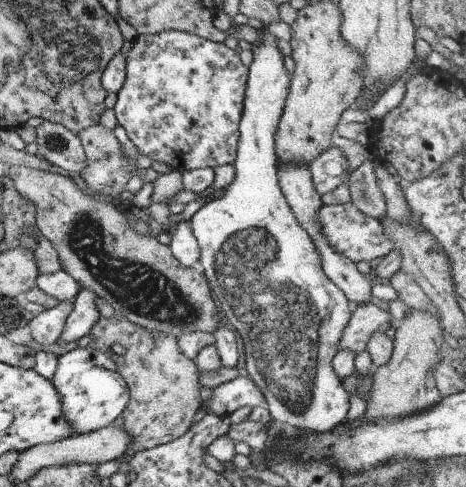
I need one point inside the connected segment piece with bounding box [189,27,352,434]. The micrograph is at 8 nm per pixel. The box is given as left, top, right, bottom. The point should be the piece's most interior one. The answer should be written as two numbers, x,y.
260,265

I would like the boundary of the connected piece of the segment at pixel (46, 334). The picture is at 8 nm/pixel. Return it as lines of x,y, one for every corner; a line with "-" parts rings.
67,300
32,317
25,323
29,327
31,338
41,346
55,344
63,332
65,319
72,308
73,302

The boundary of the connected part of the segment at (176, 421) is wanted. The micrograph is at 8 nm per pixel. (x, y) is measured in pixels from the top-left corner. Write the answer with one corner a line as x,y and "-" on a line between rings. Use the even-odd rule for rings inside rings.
118,313
111,318
100,316
88,334
93,340
89,345
115,362
119,376
127,384
129,400
122,410
123,423
120,426
129,436
124,455
130,457
143,449
155,448
183,436
193,422
203,391
199,388
198,368
194,361
179,352
177,339
141,328
-
115,343
125,349
123,355
117,356
111,351

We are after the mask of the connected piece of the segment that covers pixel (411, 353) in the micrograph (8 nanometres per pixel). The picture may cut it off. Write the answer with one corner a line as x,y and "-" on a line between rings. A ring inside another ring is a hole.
408,309
406,315
396,323
391,360
373,369
371,390
362,414
367,422
383,418
403,418
427,410
440,401
441,396
434,385
433,366
440,363
439,348
444,341
440,318
436,316
437,314

